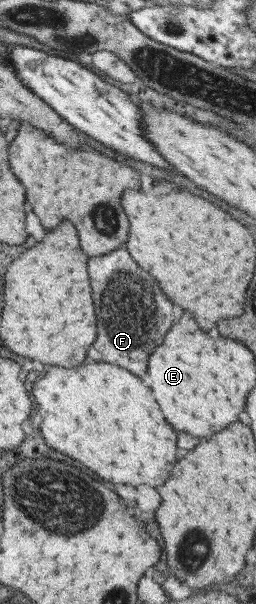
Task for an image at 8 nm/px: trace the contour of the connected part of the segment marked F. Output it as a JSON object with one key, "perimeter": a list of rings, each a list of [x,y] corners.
{"perimeter":[[[118,248],[108,256],[88,258],[86,272],[90,278],[96,317],[96,338],[88,347],[87,355],[94,362],[124,362],[118,366],[138,378],[144,376],[146,358],[152,354],[152,348],[162,344],[164,334],[174,324],[172,304],[168,304],[152,276],[138,268],[124,248]]]}

